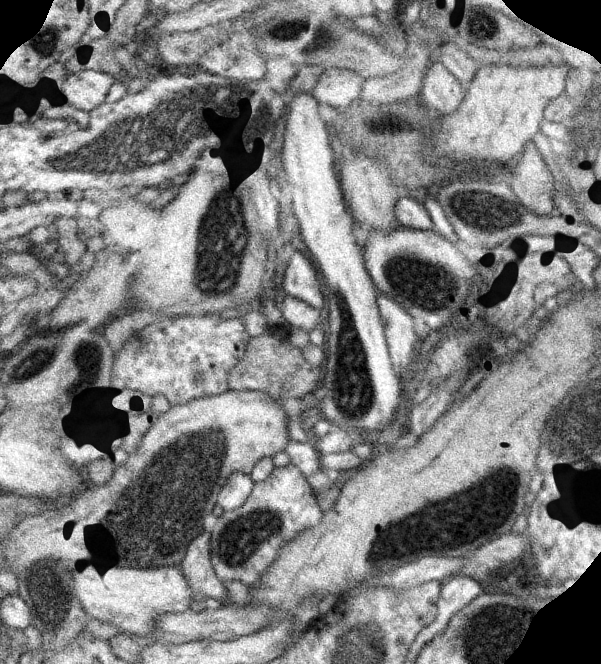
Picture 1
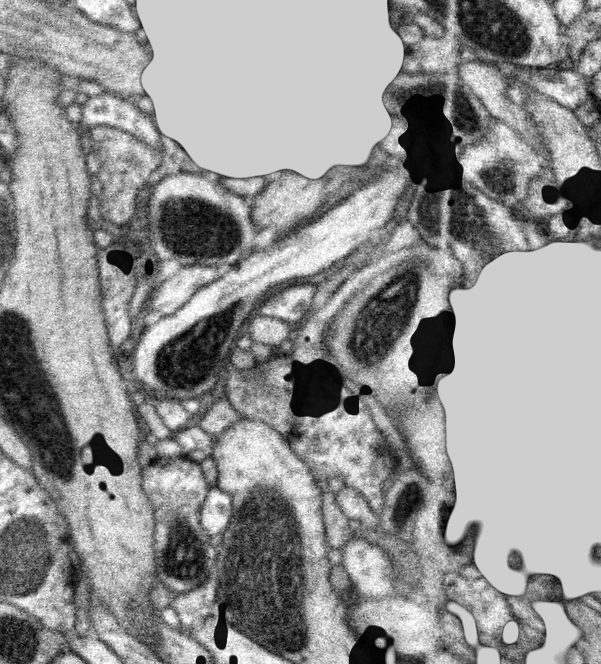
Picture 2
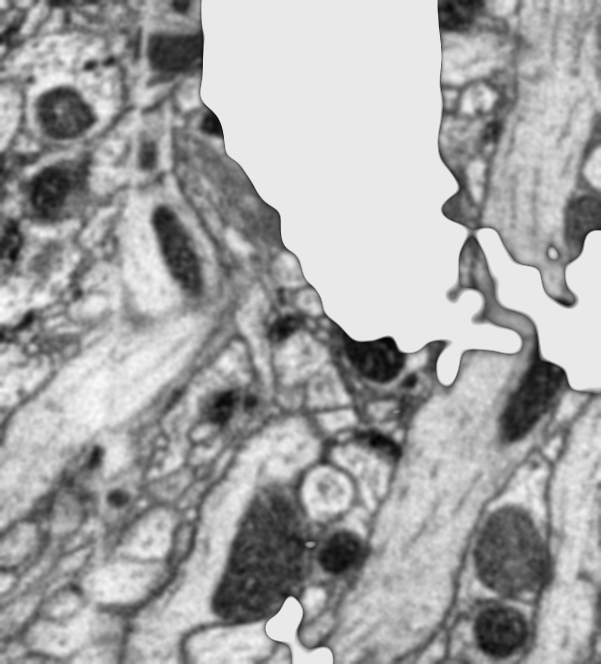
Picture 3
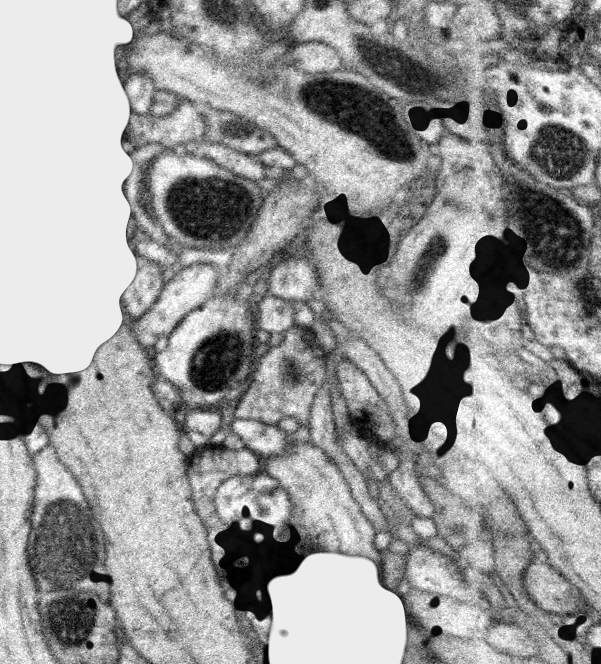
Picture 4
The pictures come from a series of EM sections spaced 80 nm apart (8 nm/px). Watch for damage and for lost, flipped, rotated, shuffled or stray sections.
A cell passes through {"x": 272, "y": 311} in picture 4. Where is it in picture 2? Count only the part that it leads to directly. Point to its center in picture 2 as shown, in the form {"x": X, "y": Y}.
{"x": 263, "y": 329}

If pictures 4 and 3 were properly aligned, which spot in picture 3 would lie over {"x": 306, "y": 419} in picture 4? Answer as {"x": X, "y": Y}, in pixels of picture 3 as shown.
{"x": 280, "y": 402}

